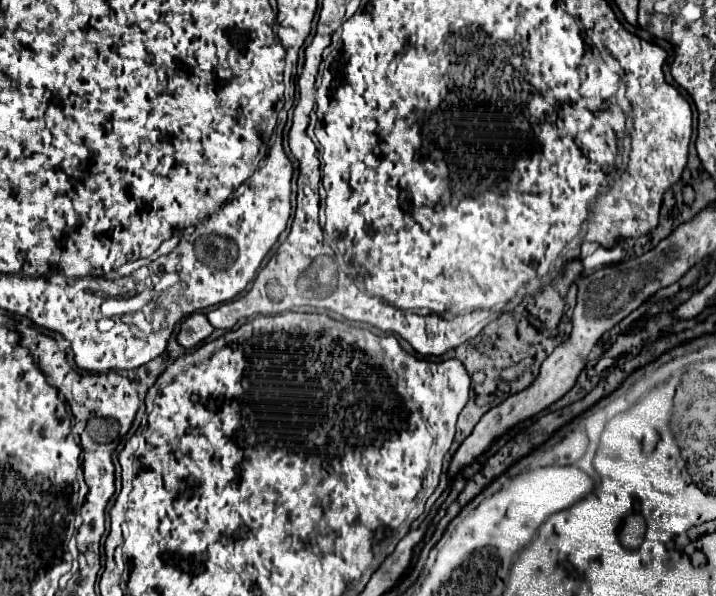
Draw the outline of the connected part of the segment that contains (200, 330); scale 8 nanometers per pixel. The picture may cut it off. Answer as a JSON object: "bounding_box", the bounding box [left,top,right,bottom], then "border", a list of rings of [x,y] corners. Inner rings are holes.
{"bounding_box":[178,312,214,348],"border":[[[196,312],[192,316],[188,316],[182,326],[180,326],[180,334],[178,334],[178,342],[184,348],[194,348],[198,346],[202,340],[206,340],[210,334],[214,332],[214,326],[208,322],[204,312]]]}

